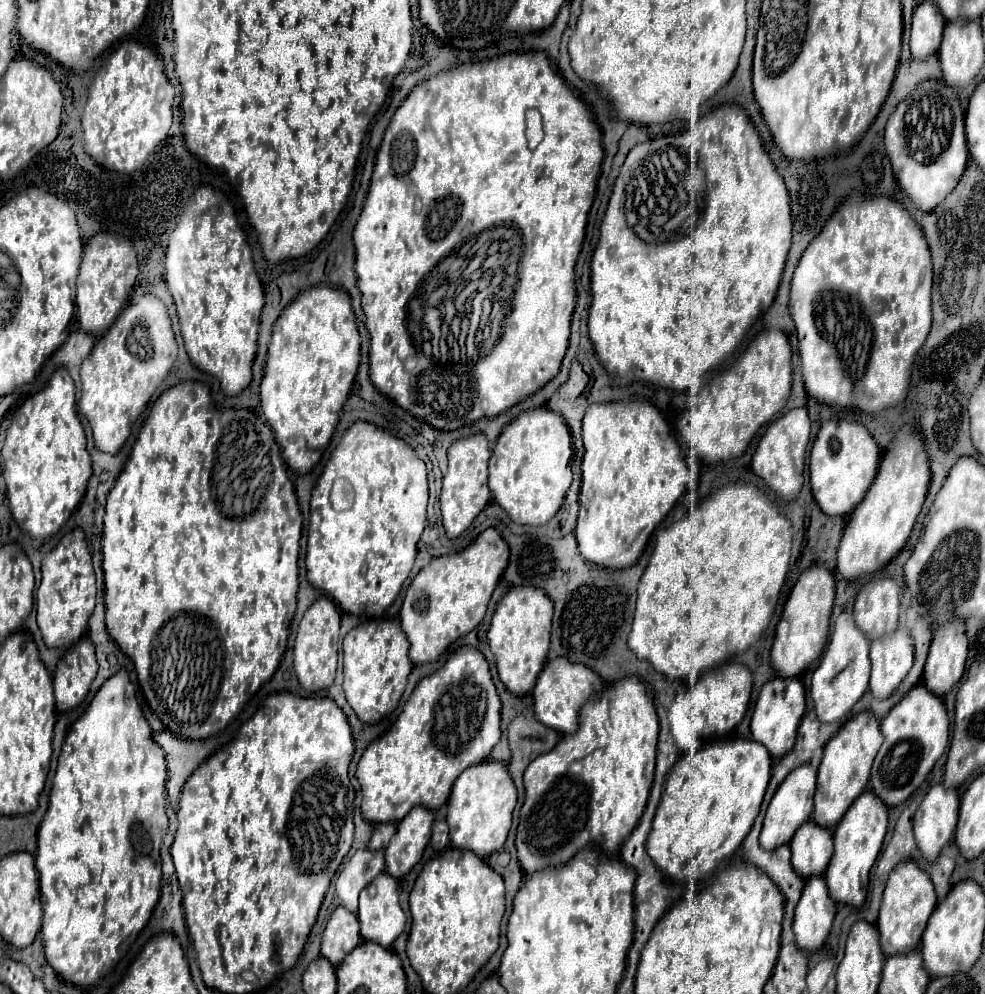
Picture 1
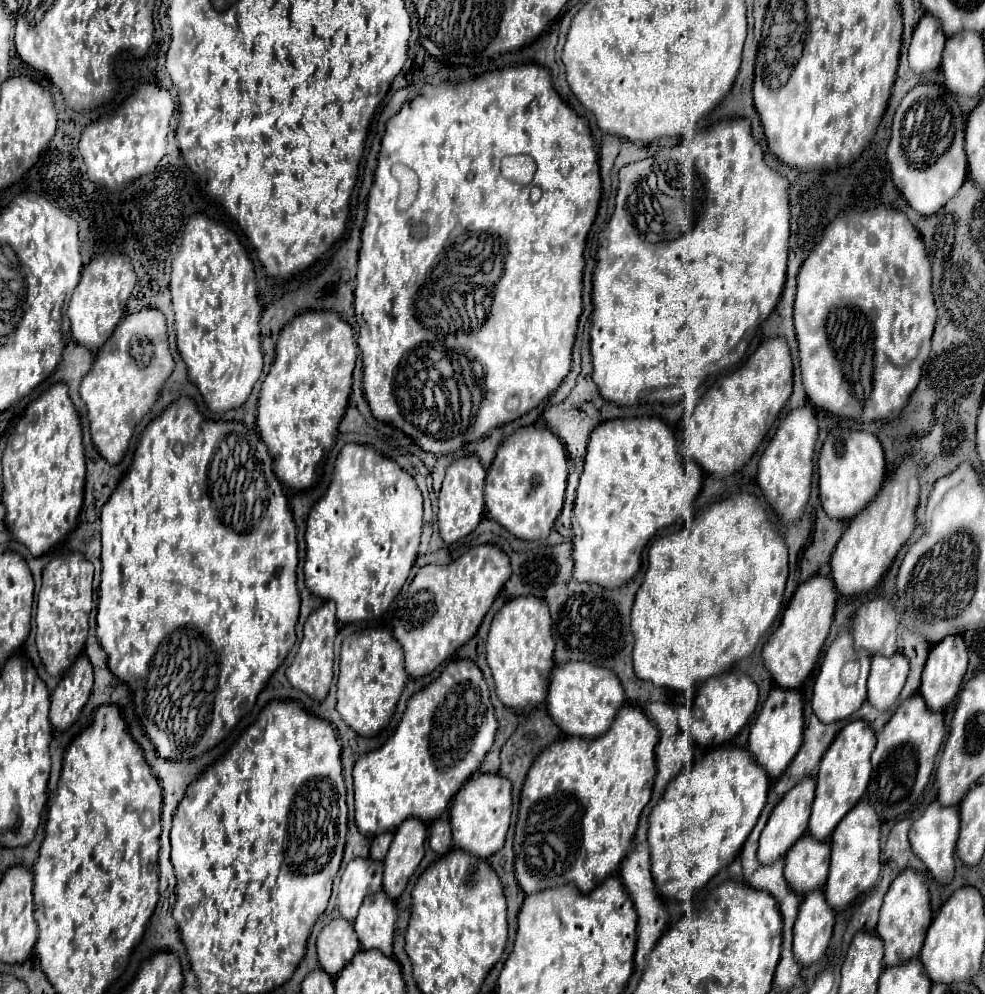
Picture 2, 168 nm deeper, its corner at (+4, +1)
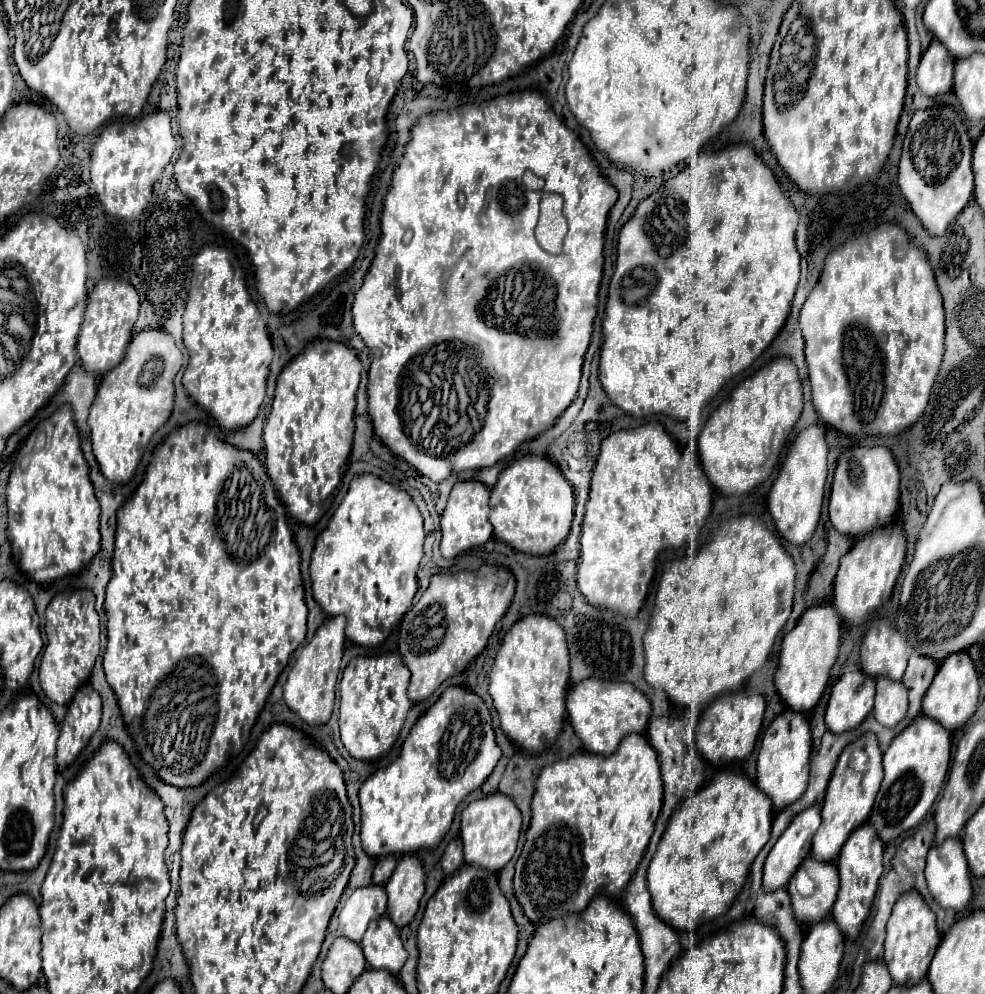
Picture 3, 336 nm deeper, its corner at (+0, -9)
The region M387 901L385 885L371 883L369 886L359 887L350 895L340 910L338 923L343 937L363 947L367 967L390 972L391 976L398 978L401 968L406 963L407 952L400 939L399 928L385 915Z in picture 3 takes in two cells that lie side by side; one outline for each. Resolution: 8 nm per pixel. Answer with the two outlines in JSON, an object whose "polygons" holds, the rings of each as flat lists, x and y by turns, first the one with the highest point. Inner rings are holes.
{"polygons":[[[385,885,359,887,346,900,338,915,342,936,361,945,371,920,385,916,388,895]],[[387,915,371,920,361,940,367,967,390,972,399,977,407,952,400,939,399,928]]]}

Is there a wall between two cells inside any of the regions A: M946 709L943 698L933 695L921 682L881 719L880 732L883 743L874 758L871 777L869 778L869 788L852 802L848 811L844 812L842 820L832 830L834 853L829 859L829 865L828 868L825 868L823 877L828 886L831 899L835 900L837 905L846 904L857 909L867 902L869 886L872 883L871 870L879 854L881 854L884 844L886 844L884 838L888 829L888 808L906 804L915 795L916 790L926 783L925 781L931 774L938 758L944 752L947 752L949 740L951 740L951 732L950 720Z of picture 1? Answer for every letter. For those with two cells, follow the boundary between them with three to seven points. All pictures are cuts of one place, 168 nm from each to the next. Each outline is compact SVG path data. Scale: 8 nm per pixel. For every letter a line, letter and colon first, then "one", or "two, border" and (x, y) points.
A: two, border (868, 788), (878, 798), (887, 808)

